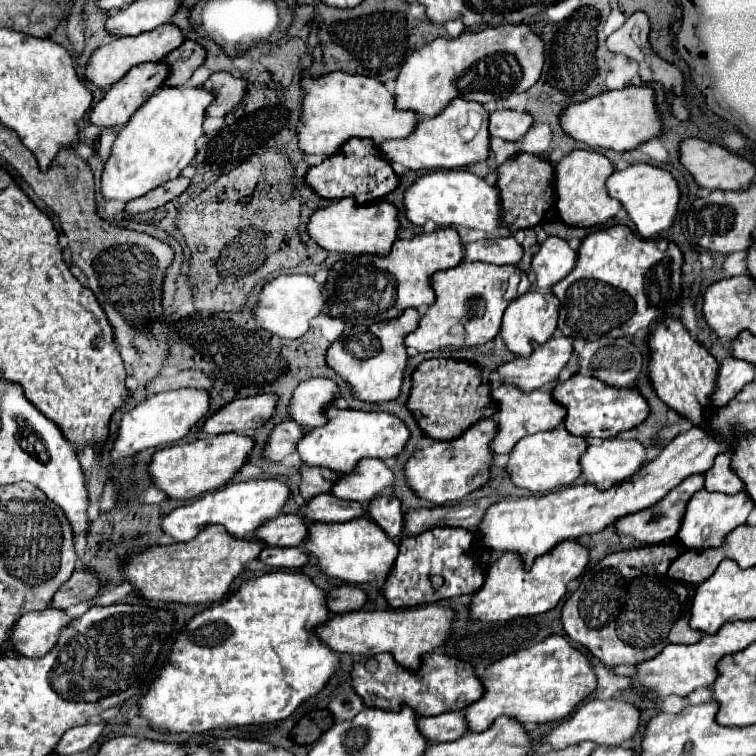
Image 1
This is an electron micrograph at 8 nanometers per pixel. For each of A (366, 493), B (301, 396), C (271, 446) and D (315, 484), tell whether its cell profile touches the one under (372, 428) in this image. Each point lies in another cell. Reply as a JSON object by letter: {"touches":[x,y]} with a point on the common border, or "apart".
{"A":{"touches":[357,462]},"B":{"touches":[323,415]},"C":{"touches":[298,439]},"D":{"touches":[320,466]}}

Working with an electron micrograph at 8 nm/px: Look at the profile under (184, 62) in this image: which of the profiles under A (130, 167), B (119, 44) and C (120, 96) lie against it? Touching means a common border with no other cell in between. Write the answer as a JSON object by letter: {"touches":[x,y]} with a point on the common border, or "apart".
{"A":{"touches":[174,86]},"B":{"touches":[173,50]},"C":{"touches":[166,73]}}

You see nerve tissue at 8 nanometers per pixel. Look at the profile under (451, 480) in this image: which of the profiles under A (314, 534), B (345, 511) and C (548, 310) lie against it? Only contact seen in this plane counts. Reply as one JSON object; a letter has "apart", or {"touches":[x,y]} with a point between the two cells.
{"A":"apart","B":"apart","C":"apart"}

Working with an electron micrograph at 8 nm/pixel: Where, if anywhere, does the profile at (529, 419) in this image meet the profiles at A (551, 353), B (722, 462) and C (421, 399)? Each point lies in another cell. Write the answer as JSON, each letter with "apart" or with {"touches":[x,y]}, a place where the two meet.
{"A":{"touches":[519,388]},"B":"apart","C":{"touches":[495,404]}}

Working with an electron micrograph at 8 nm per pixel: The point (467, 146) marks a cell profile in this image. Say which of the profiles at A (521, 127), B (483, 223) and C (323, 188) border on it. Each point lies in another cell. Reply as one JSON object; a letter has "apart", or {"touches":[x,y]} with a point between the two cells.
{"A":{"touches":[487,124]},"B":{"touches":[446,168]},"C":{"touches":[382,155]}}

